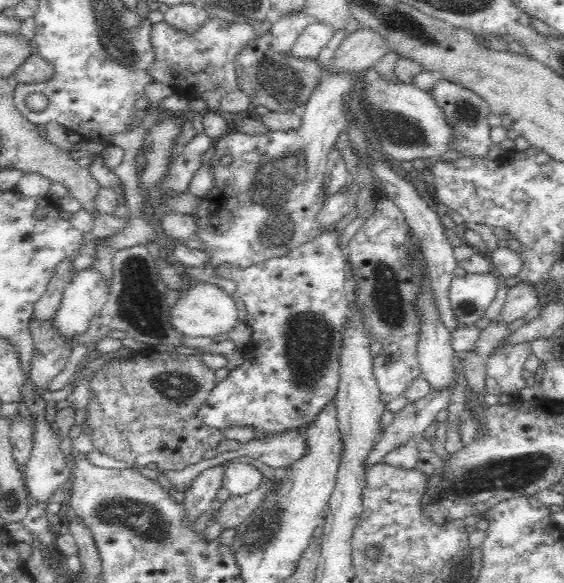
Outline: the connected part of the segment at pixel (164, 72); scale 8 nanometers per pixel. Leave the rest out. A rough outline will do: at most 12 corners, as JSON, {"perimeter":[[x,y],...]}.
{"perimeter":[[206,20],[192,36],[153,24],[146,71],[219,111],[238,87],[248,23]]}

